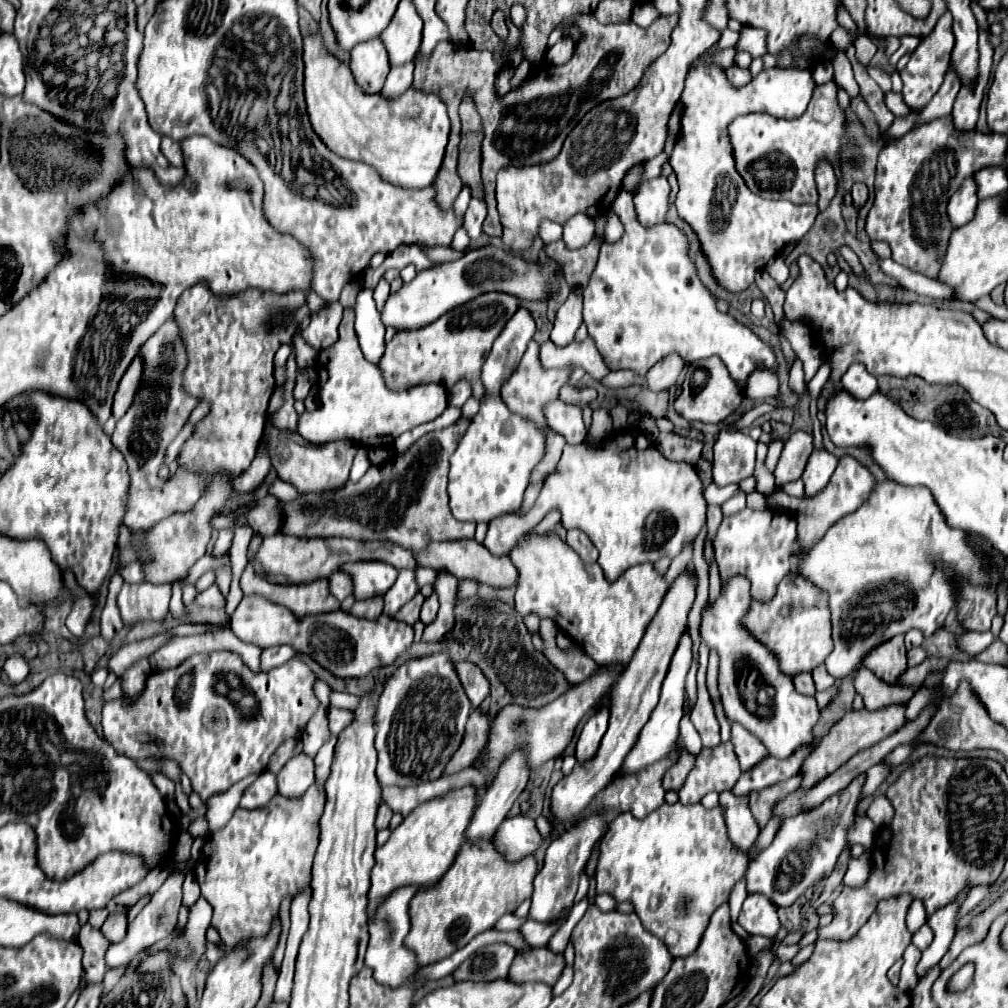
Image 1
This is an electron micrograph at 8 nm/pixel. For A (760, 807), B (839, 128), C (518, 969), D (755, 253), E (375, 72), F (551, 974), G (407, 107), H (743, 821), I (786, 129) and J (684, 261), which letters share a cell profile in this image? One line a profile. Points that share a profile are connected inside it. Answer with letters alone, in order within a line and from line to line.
A
B I
C F
D
E
G
H
J

